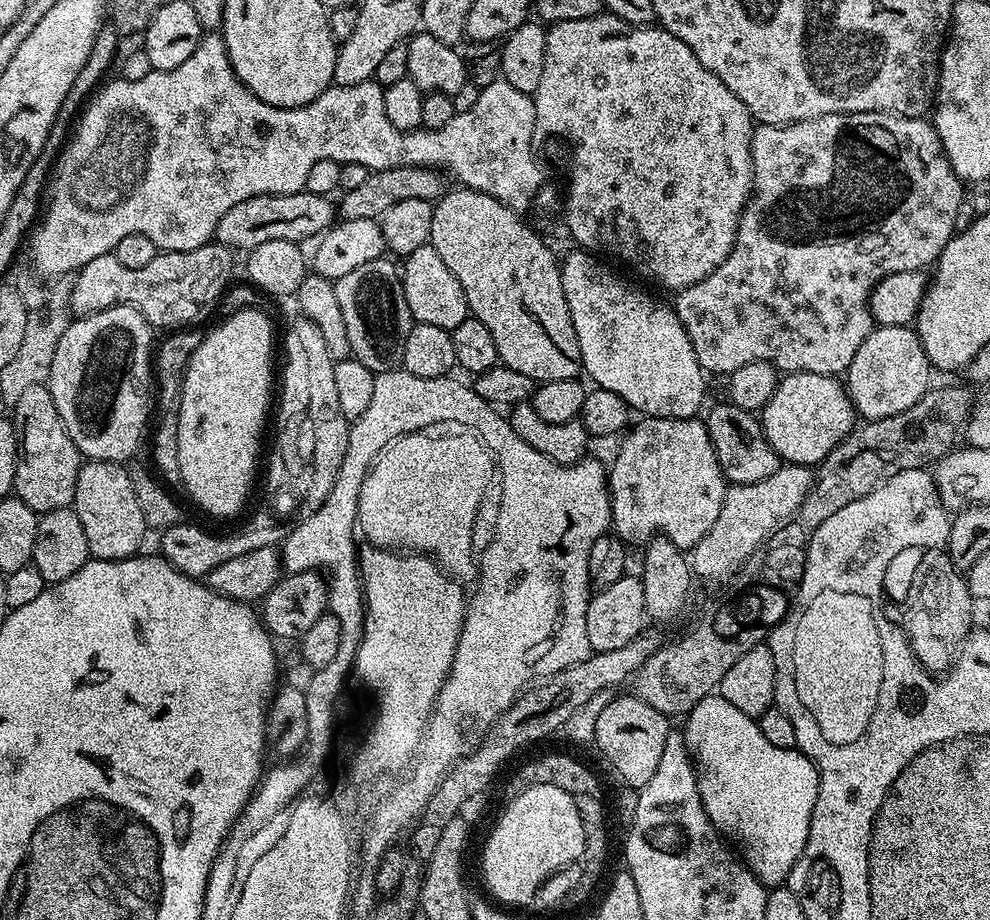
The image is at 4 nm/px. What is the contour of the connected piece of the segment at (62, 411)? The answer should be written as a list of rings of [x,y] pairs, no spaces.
[[[119,304],[101,312],[95,312],[89,316],[73,319],[68,329],[65,330],[64,335],[62,335],[61,342],[58,343],[58,348],[54,353],[54,362],[52,367],[50,367],[47,386],[54,398],[54,406],[58,406],[58,414],[62,418],[64,428],[70,434],[72,441],[75,442],[81,457],[90,460],[115,460],[117,462],[124,462],[132,458],[127,458],[127,456],[135,454],[136,447],[140,444],[140,439],[143,436],[145,439],[146,429],[150,424],[150,397],[154,392],[154,339],[152,340],[152,335],[154,335],[154,329],[148,323],[148,319],[137,308],[131,308],[128,304]]]

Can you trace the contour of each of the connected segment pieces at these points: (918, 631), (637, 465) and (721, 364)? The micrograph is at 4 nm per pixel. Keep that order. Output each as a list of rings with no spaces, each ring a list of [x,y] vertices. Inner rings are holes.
[[[943,547],[925,551],[917,573],[914,574],[906,604],[908,609],[904,612],[902,628],[920,667],[929,674],[947,673],[955,665],[961,646],[973,631],[974,601],[967,579],[962,575],[961,569],[954,566]]]
[[[644,416],[627,429],[624,441],[607,469],[608,493],[612,499],[611,527],[615,535],[625,542],[647,542],[654,534],[668,536],[674,546],[691,550],[717,521],[722,509],[726,481],[714,454],[707,423],[703,419],[658,418]]]
[[[839,112],[838,114],[822,114],[818,118],[810,118],[809,120],[799,120],[793,124],[756,124],[752,129],[752,179],[754,181],[754,191],[748,198],[748,203],[744,205],[740,212],[740,221],[736,227],[736,241],[730,250],[730,254],[723,262],[716,267],[713,272],[706,278],[702,278],[698,282],[694,282],[690,286],[679,289],[675,293],[676,301],[674,307],[676,316],[682,322],[682,326],[686,330],[686,334],[690,338],[690,342],[694,346],[694,354],[698,358],[700,367],[705,373],[721,372],[727,374],[738,370],[738,366],[746,366],[746,362],[770,362],[781,373],[790,372],[809,372],[810,374],[826,374],[827,376],[839,377],[841,374],[847,373],[850,362],[854,362],[854,354],[858,354],[858,350],[862,346],[862,342],[866,342],[866,338],[872,333],[874,321],[872,319],[872,311],[868,305],[868,300],[872,297],[872,291],[881,278],[889,276],[895,272],[902,270],[924,270],[935,265],[939,260],[942,250],[952,241],[954,233],[957,231],[956,219],[960,216],[960,207],[964,204],[965,185],[954,174],[954,170],[950,166],[950,162],[946,158],[943,148],[940,147],[940,139],[936,133],[935,123],[929,122],[927,119],[918,116],[895,116],[893,112]]]

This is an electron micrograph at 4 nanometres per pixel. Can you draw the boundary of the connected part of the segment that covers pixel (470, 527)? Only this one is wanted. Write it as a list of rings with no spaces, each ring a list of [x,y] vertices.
[[[419,431],[411,436],[400,436],[376,457],[362,482],[356,503],[358,532],[363,539],[364,536],[368,539],[365,541],[371,547],[423,554],[435,560],[453,580],[468,586],[478,575],[480,531],[495,525],[496,510],[500,506],[500,477],[496,459],[475,434],[428,435],[432,434]]]

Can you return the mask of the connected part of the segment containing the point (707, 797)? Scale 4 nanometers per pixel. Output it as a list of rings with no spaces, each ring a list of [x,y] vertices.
[[[719,694],[702,698],[698,706],[688,711],[683,724],[684,741],[696,769],[698,794],[710,822],[716,825],[721,837],[736,840],[735,847],[744,863],[765,886],[783,885],[803,854],[810,834],[810,818],[814,814],[820,785],[816,764],[797,747],[772,745],[762,735],[759,723],[753,717],[742,714],[738,706],[726,702],[726,698]]]

